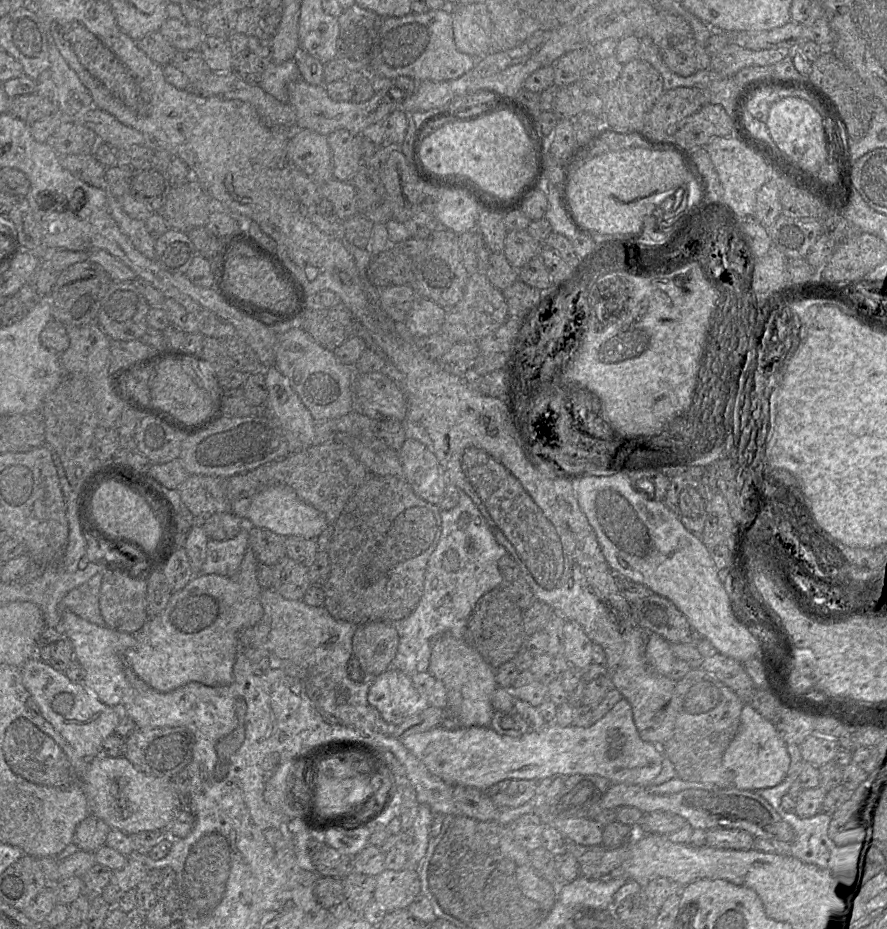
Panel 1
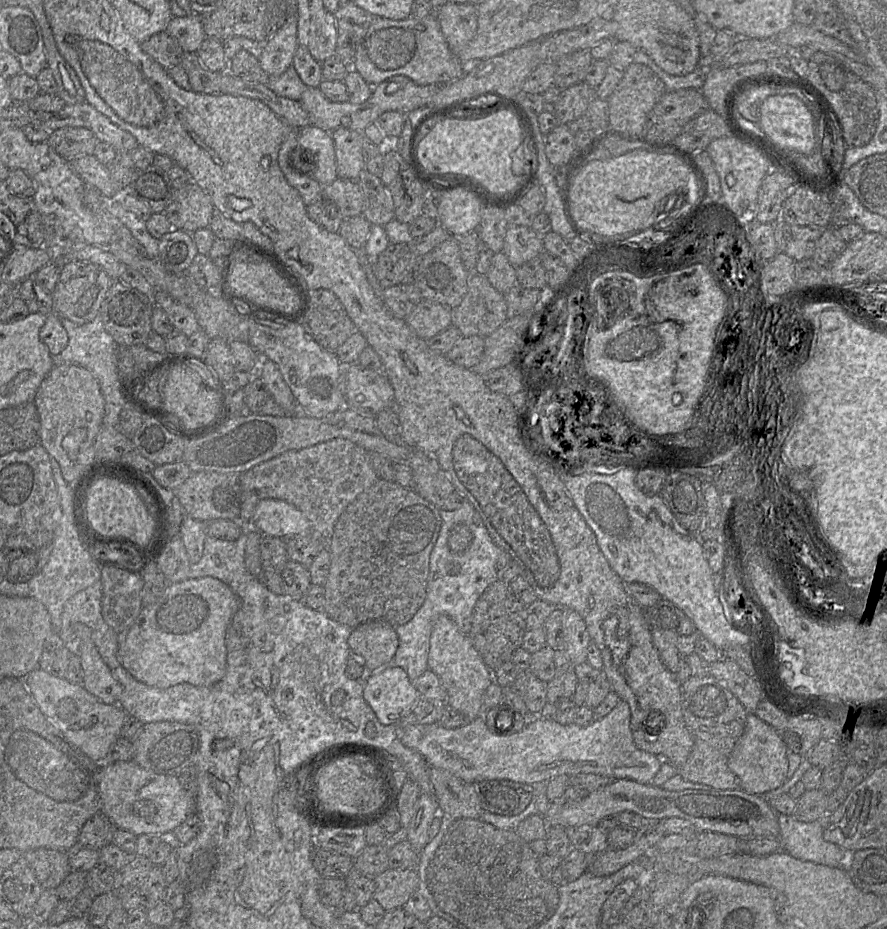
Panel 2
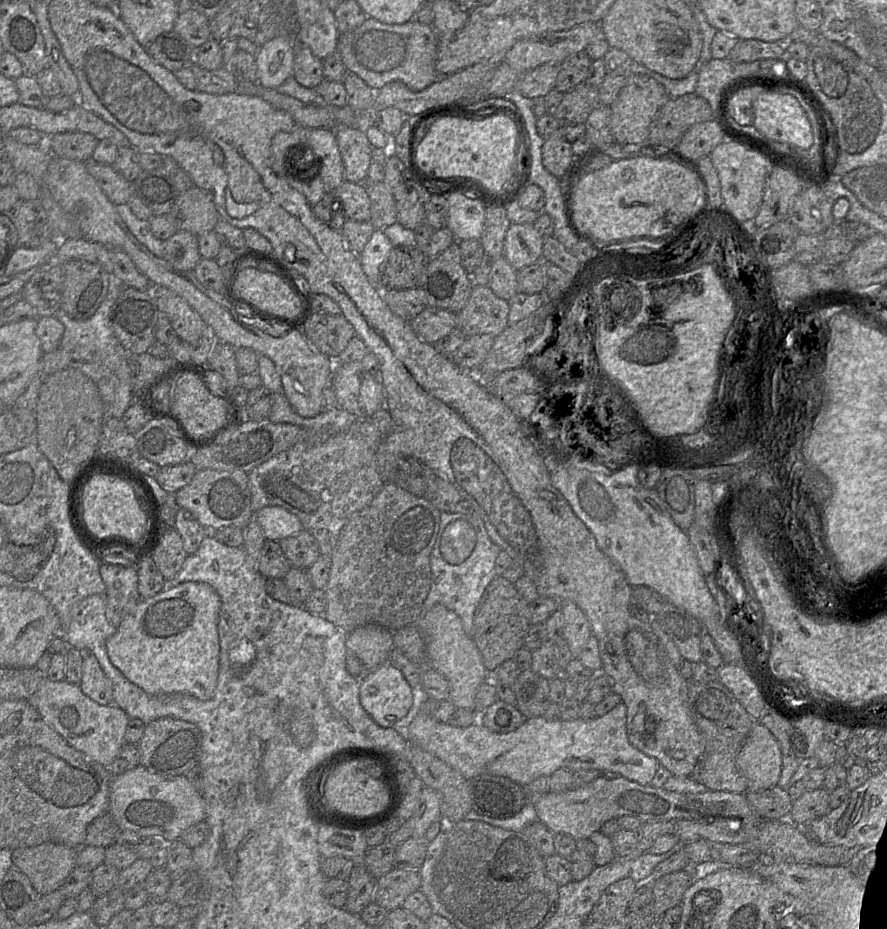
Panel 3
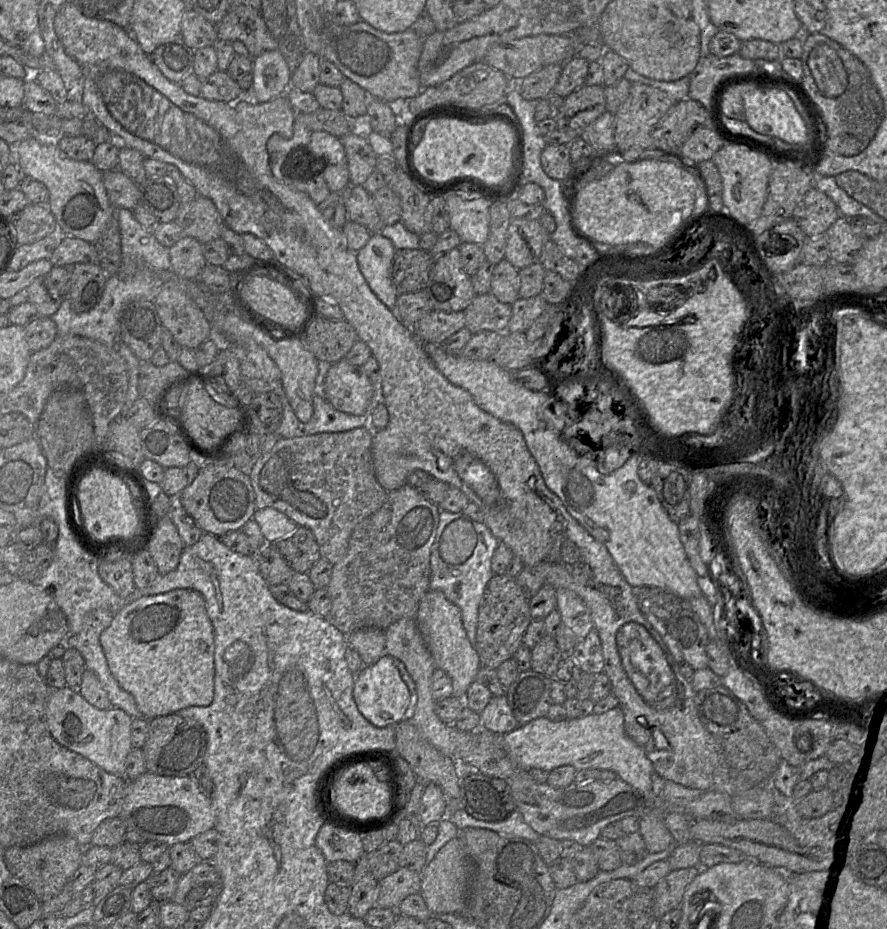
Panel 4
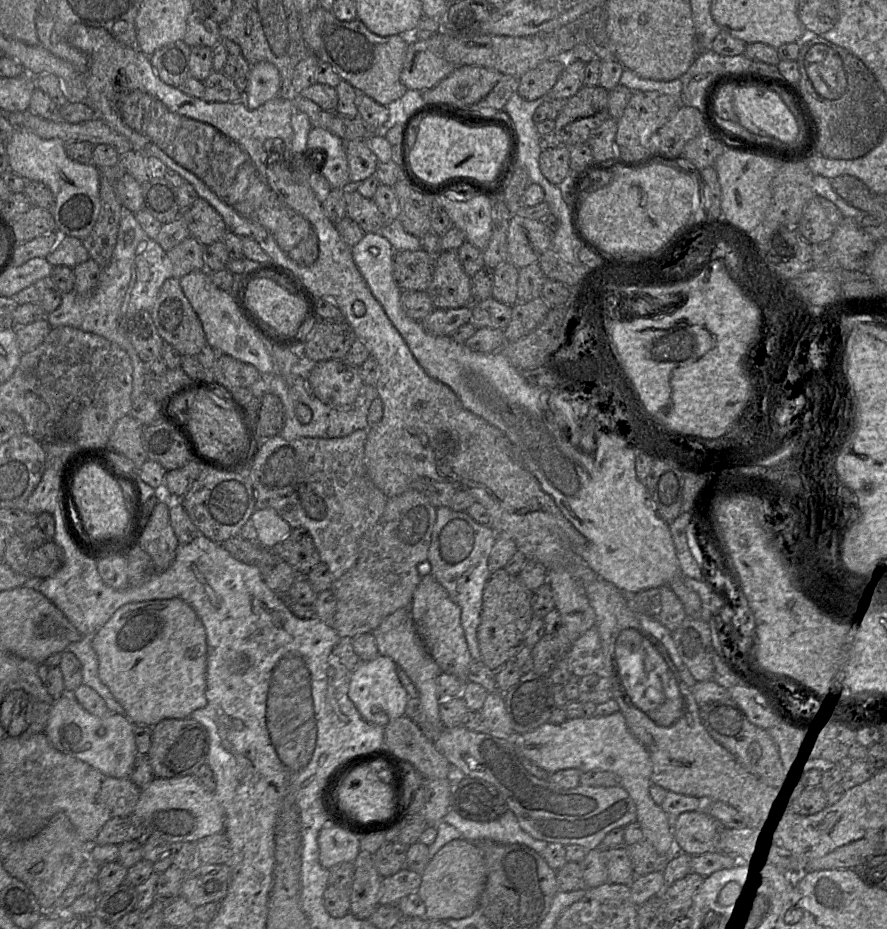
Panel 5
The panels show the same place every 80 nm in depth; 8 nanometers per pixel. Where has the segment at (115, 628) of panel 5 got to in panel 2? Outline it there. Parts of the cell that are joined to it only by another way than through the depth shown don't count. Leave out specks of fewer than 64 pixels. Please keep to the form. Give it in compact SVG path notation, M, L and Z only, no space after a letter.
M202 577L170 584L156 603L143 606L135 622L124 634L119 634L121 640L117 658L134 678L150 687L165 689L179 684L213 686L226 674L225 636L239 608L240 601L236 594L219 579Z

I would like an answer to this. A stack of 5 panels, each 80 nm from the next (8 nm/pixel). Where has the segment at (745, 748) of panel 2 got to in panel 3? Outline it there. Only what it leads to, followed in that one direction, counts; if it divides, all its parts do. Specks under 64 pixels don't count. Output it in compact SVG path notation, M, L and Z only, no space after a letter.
M755 721L736 757L739 771L748 780L748 791L760 791L778 784L783 754L771 731Z

